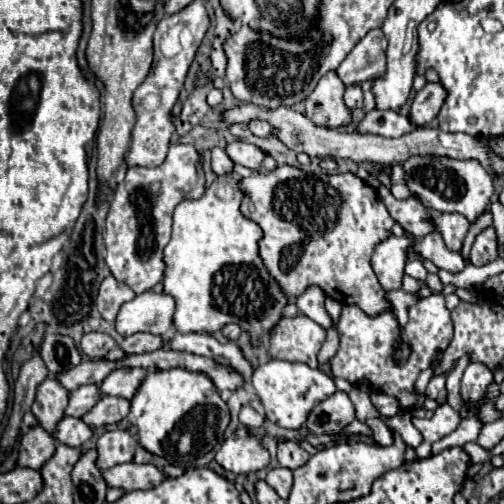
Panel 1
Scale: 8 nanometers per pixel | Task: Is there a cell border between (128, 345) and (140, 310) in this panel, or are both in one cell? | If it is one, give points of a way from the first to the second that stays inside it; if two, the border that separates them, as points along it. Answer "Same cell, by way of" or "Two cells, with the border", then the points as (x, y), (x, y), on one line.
Two cells, with the border (124, 337), (131, 336), (132, 334), (137, 334), (138, 332), (143, 332), (153, 334), (156, 336), (163, 336), (166, 338)

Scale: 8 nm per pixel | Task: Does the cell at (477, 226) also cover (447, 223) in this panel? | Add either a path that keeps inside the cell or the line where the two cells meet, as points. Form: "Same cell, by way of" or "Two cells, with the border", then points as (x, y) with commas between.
Two cells, with the border (459, 252), (462, 249), (464, 238), (468, 233), (471, 223)

